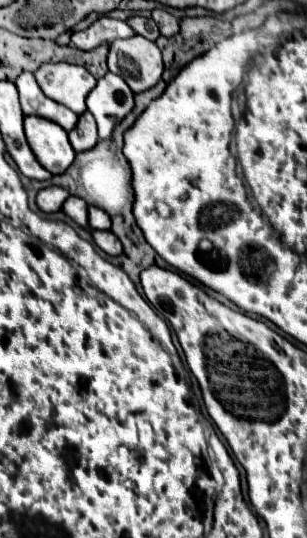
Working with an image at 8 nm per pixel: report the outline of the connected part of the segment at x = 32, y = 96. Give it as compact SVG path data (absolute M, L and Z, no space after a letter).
M22 73L16 79L16 87L20 93L20 105L22 105L24 115L38 115L38 117L56 121L66 131L74 129L78 115L74 111L66 109L66 105L56 103L50 97L46 97L34 79L34 73Z

